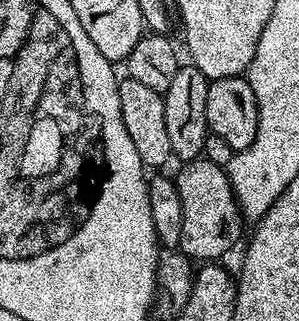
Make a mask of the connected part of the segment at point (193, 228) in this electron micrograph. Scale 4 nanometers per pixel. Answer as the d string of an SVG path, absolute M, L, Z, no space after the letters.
M203 156L195 158L192 162L183 163L179 168L181 169L180 174L175 175L178 197L182 200L182 240L178 249L187 258L193 260L201 258L199 261L204 264L211 263L213 260L220 260L220 257L239 240L240 222L242 223L240 206L237 204L232 191L228 171L225 167L214 164Z

